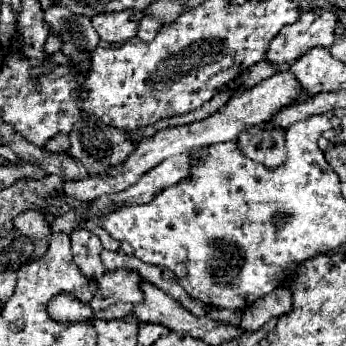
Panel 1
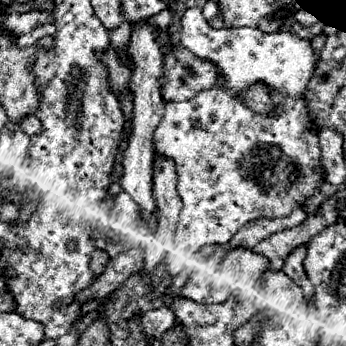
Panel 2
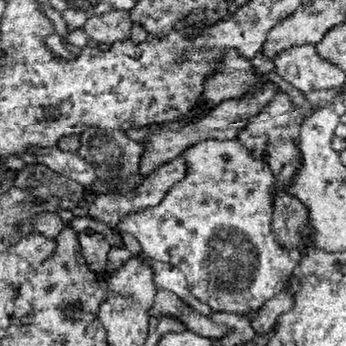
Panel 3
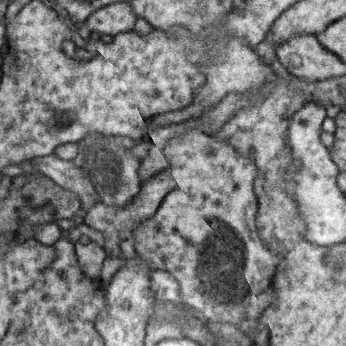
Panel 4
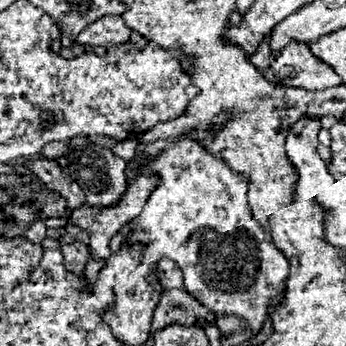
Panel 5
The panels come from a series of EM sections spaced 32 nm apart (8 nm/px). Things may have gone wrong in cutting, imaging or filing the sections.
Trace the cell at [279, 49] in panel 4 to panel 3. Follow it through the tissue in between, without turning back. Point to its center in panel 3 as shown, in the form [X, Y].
[301, 66]

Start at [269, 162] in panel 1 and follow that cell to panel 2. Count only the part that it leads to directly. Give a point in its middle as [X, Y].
[186, 74]

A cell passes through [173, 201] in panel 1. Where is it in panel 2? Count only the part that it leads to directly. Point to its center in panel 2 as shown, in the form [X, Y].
[235, 164]

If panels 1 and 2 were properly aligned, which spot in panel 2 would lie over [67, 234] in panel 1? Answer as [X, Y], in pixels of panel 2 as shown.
[181, 298]

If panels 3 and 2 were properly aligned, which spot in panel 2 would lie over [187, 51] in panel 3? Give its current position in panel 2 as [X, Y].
[71, 91]

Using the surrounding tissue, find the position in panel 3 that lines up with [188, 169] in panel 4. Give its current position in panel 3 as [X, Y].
[202, 175]

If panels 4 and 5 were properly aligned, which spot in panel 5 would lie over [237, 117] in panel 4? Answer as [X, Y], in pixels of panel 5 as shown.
[232, 129]

